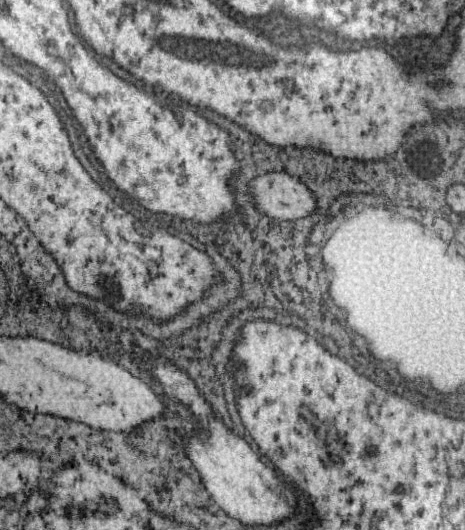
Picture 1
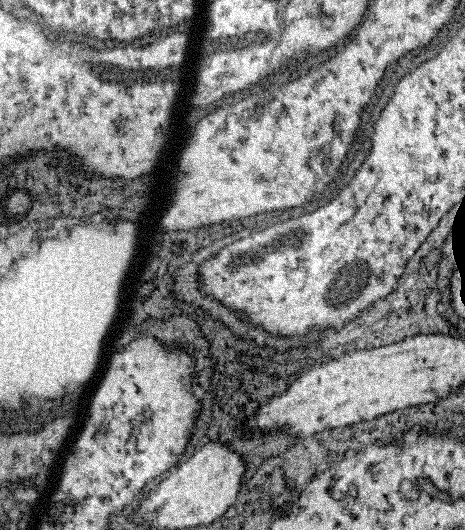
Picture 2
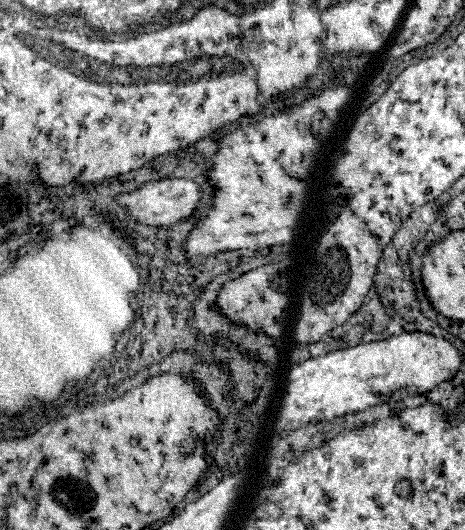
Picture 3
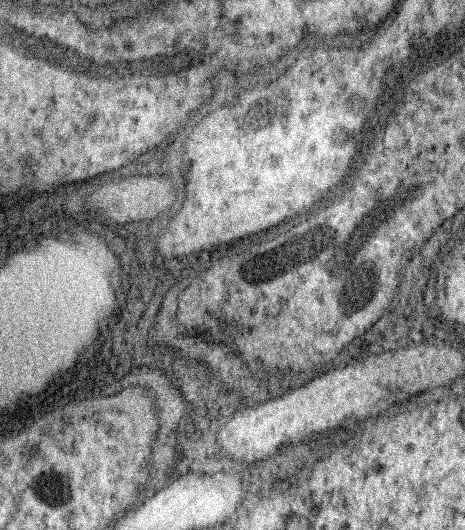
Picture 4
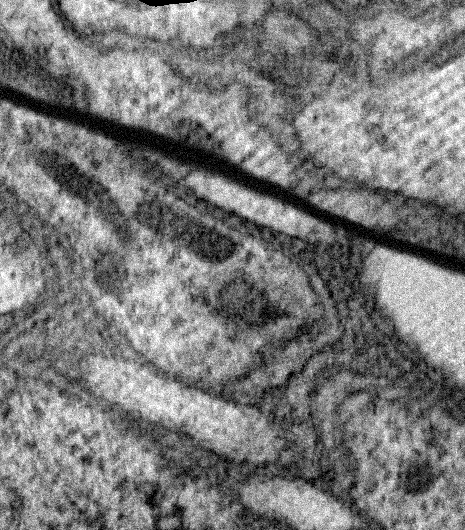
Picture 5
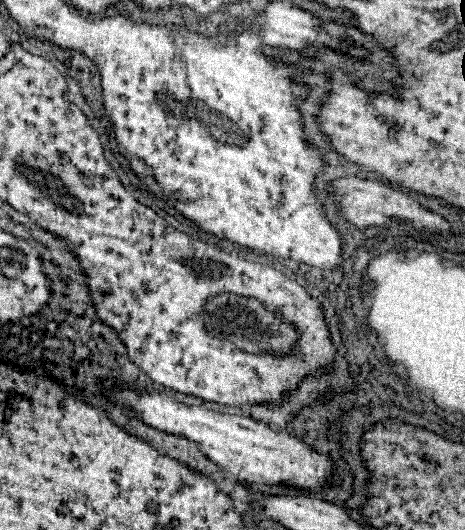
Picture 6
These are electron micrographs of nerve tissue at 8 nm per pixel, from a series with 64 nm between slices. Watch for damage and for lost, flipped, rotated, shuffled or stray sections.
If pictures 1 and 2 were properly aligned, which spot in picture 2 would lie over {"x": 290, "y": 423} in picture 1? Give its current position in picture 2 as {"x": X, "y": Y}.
{"x": 160, "y": 419}

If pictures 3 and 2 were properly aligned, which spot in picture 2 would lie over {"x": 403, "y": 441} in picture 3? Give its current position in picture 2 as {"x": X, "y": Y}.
{"x": 411, "y": 444}

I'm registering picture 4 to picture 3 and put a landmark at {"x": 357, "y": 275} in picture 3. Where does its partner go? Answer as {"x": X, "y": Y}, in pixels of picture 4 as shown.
{"x": 385, "y": 285}

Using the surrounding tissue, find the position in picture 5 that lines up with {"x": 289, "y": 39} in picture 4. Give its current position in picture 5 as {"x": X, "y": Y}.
{"x": 170, "y": 53}

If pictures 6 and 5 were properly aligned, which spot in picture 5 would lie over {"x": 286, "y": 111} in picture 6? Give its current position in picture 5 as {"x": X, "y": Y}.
{"x": 281, "y": 126}

